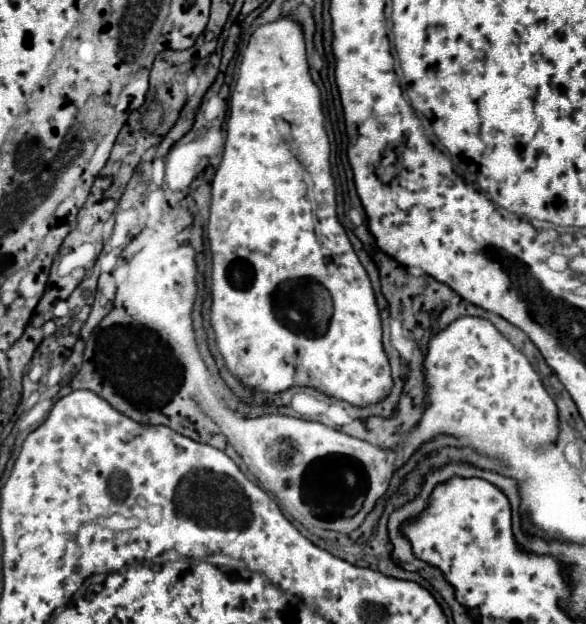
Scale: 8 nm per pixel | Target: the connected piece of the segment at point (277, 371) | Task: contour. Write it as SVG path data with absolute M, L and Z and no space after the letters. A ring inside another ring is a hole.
M280 19L280 21L276 21L276 23L268 23L268 25L262 25L262 27L258 27L258 29L256 29L256 31L254 31L254 33L252 33L252 37L250 37L250 43L248 43L248 47L246 47L246 51L244 51L244 57L242 57L242 63L240 63L240 71L238 71L238 83L236 83L236 87L234 87L234 93L232 93L232 97L230 97L230 107L232 107L232 115L230 115L230 117L228 117L228 125L226 125L226 127L228 127L228 129L226 129L226 133L228 133L228 137L226 137L226 149L224 149L224 155L222 155L222 163L220 163L220 167L218 167L218 171L216 171L216 175L214 175L214 181L212 181L212 203L210 203L210 221L208 221L208 239L210 239L210 251L212 251L212 261L214 261L214 269L212 269L212 313L210 313L210 321L212 321L212 327L214 327L214 331L216 331L216 343L218 343L218 349L220 349L220 353L222 353L222 357L224 357L224 361L226 361L226 365L228 365L228 369L230 369L230 371L232 371L232 373L234 373L234 377L238 377L238 379L240 379L240 381L242 381L242 383L244 383L244 385L252 385L252 387L256 387L256 389L262 389L262 391L270 391L270 393L280 393L280 391L284 391L284 389L288 389L288 387L292 387L292 385L302 385L302 387L314 387L314 389L316 389L316 391L322 391L322 393L326 393L326 395L332 395L332 397L336 397L336 399L342 399L342 401L348 401L348 403L350 403L350 405L358 405L358 407L364 407L364 405L372 405L372 403L378 403L378 401L382 401L382 399L384 399L384 397L386 397L386 395L388 395L388 393L390 393L390 389L392 389L392 377L390 377L390 365L388 365L388 357L386 357L386 353L384 353L384 349L382 349L382 325L380 325L380 315L378 315L378 307L376 307L376 299L374 299L374 291L372 291L372 285L370 285L370 279L368 279L368 275L366 275L366 271L364 271L364 267L362 267L362 265L360 265L360 261L358 261L358 257L356 257L356 253L354 253L354 249L352 249L352 245L350 245L350 241L348 241L348 237L346 237L346 233L344 233L344 229L342 229L342 225L340 225L340 223L338 223L338 217L336 217L336 199L334 199L334 197L336 197L336 193L334 193L334 181L332 181L332 177L330 177L330 165L328 165L328 167L302 167L302 165L300 165L300 161L298 161L298 159L296 159L296 157L294 157L294 153L292 153L292 151L291 151L291 148L290 148L290 147L291 147L291 141L294 141L294 133L300 133L300 141L322 141L322 139L324 139L324 141L326 141L326 135L308 135L308 137L306 137L306 135L304 135L304 133L324 133L324 127L322 127L322 125L324 125L324 115L322 115L322 109L320 109L320 91L318 91L318 87L316 87L316 85L314 85L314 81L312 81L312 79L310 79L310 75L308 75L308 61L306 61L306 49L304 49L304 37L302 37L302 27L300 27L300 25L298 25L298 23L294 23L294 21L292 21L292 19ZM304 171L308 171L308 177L310 177L310 179L312 179L312 183L314 183L314 197L316 197L316 215L314 215L314 213L312 213L312 201L310 201L310 197L308 197L308 187L306 187L306 183L304 183L304 177L302 177L302 175L304 175ZM304 277L306 277L306 279L314 279L314 281L318 281L318 283L320 283L320 285L324 285L324 287L326 287L326 289L328 289L328 291L330 291L330 295L332 295L332 301L334 301L334 313L332 313L332 321L330 321L330 325L328 325L328 331L326 331L326 333L324 333L324 337L306 337L306 335L298 335L298 333L294 333L294 331L290 331L290 329L288 329L288 327L284 327L284 325L280 325L280 323L278 323L278 321L276 321L276 313L274 313L274 311L272 311L272 295L273 295L273 294L274 294L274 293L276 293L276 292L280 292L280 291L282 291L282 290L281 290L281 289L283 289L283 292L284 292L284 291L285 291L285 290L284 290L284 288L285 288L285 286L287 286L287 287L289 287L289 288L287 288L287 290L289 290L289 292L290 292L290 288L293 288L293 286L294 286L294 285L297 285L297 282L296 282L296 283L289 283L289 284L287 284L287 285L286 285L286 284L283 284L283 283L285 283L285 282L288 282L288 281L294 281L294 279L304 279Z

